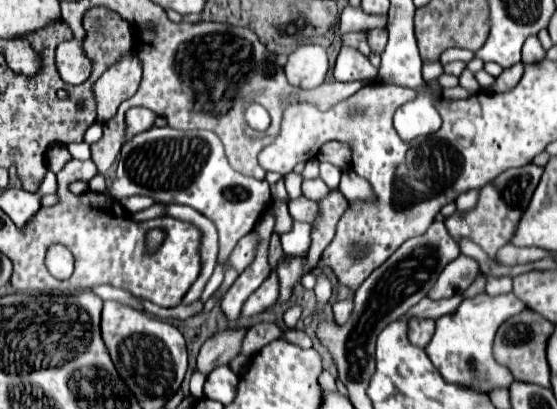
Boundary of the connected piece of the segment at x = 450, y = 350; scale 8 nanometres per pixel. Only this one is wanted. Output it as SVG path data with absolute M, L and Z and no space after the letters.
M481 293L473 299L463 299L457 311L439 317L435 323L435 335L431 343L425 347L431 363L437 367L441 377L447 383L465 385L479 393L491 393L497 387L509 387L513 383L513 375L505 365L499 365L493 357L493 339L503 321L521 313L525 309L523 301L515 297L515 293L505 293L491 297Z

